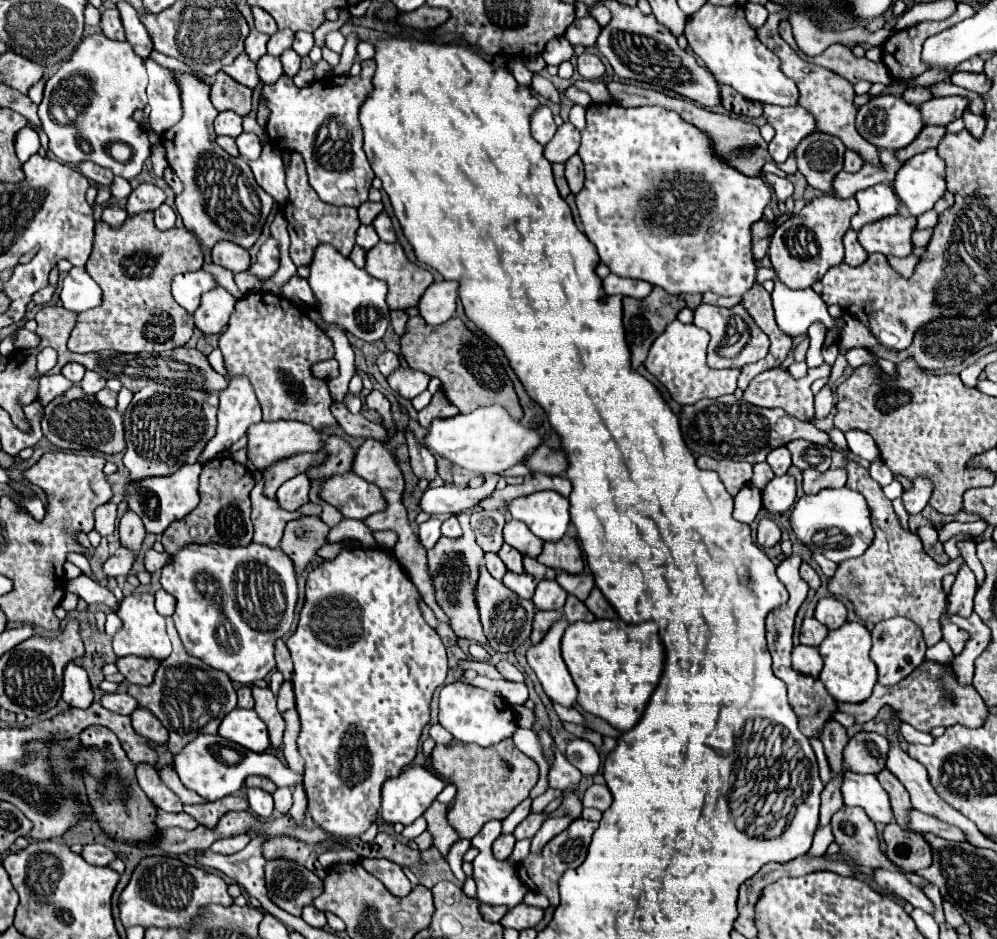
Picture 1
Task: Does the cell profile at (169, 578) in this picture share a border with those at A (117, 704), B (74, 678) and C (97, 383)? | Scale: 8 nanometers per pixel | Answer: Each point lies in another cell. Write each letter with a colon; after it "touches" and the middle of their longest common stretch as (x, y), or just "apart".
A: apart
B: apart
C: apart

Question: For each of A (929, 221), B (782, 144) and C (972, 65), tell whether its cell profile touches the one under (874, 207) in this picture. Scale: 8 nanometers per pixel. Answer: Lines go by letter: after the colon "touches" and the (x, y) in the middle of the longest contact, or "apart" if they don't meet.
A: apart
B: apart
C: apart

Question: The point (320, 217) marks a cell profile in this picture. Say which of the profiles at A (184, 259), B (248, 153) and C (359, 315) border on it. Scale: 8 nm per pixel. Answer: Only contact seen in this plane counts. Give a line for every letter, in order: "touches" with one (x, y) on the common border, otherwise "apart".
A: apart
B: apart
C: touches (331, 245)

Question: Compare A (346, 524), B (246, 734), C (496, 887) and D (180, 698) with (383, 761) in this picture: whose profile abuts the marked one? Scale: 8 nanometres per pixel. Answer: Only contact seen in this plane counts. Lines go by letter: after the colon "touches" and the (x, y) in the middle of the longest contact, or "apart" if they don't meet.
A: touches (369, 547)
B: apart
C: apart
D: apart

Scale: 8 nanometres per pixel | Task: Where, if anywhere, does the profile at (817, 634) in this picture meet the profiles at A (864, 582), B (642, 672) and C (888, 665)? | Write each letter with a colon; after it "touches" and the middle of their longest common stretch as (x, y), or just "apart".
A: apart
B: apart
C: apart

